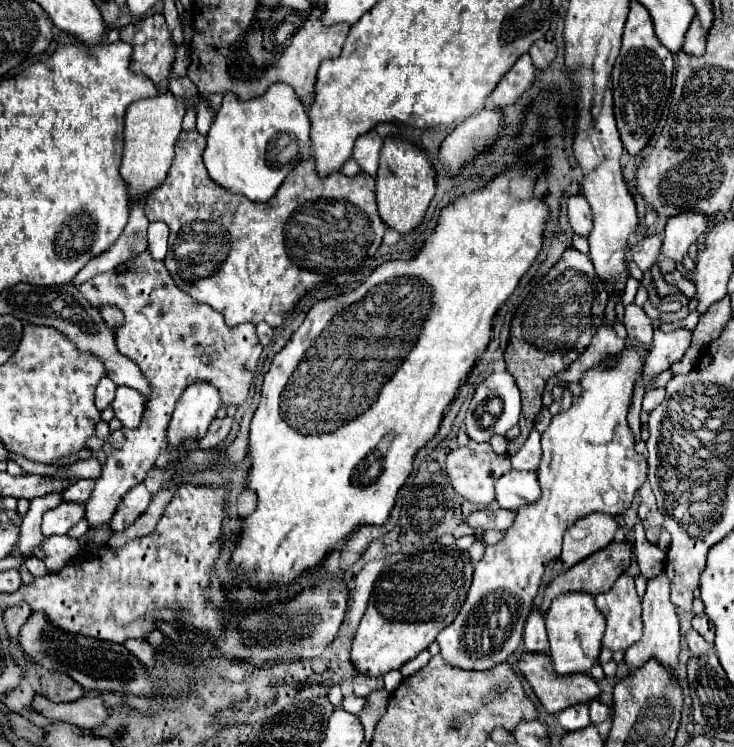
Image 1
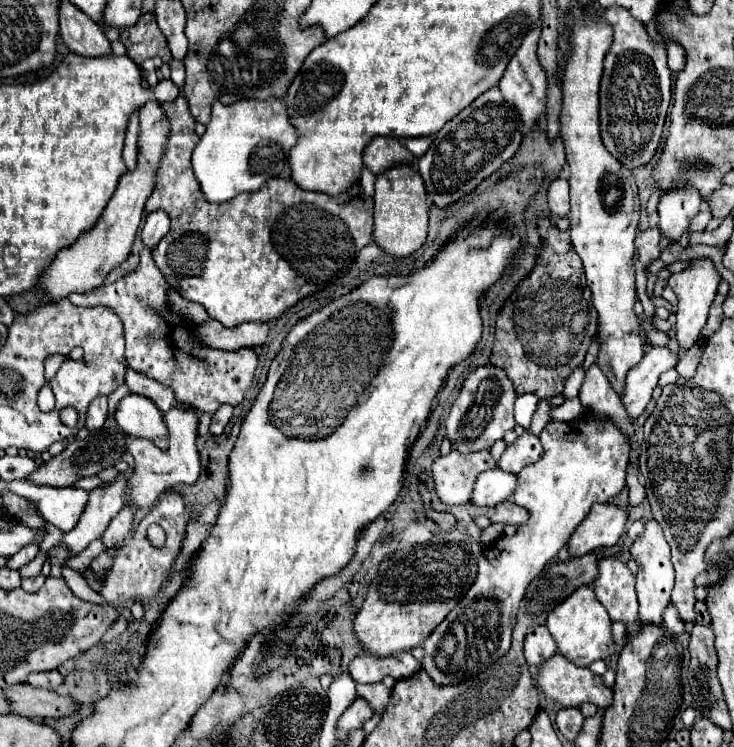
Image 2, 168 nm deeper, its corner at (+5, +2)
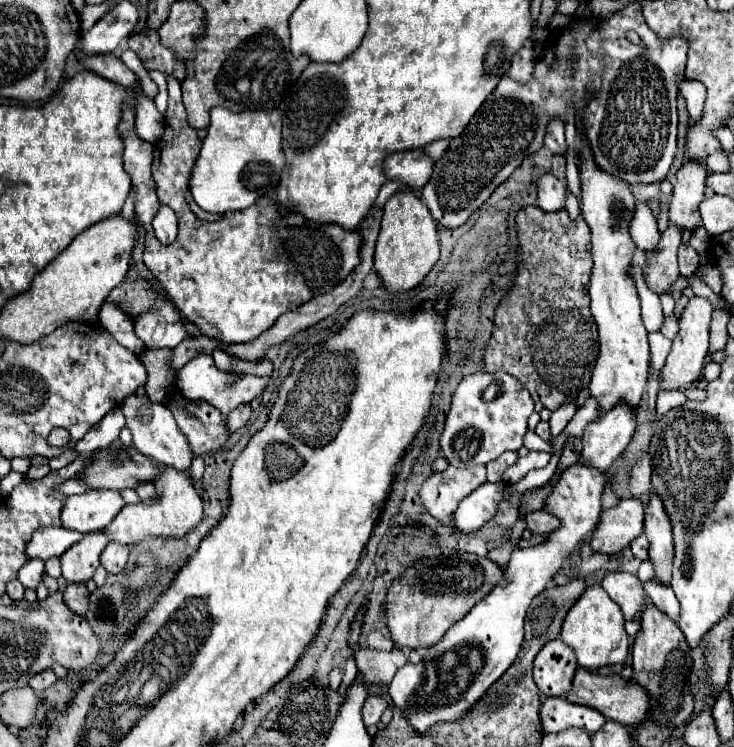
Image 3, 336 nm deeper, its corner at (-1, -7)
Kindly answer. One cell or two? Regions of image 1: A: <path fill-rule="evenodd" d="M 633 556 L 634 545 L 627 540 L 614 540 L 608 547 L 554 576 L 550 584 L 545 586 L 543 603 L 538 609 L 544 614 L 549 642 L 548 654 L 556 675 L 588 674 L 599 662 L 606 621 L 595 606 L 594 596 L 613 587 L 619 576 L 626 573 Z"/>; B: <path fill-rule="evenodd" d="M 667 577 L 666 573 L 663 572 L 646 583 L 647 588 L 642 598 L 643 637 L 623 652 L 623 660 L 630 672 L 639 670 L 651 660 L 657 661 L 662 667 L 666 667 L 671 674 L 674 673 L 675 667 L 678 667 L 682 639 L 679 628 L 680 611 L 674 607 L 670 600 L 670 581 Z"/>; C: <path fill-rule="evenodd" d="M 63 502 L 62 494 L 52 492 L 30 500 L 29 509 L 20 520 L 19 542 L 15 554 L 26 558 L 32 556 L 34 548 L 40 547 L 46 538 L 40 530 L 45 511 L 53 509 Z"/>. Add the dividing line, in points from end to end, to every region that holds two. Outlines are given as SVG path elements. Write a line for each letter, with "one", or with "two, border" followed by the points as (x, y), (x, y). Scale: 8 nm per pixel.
A: two, border (593, 596), (583, 591), (569, 591), (559, 594), (550, 603), (544, 614)
B: one
C: one

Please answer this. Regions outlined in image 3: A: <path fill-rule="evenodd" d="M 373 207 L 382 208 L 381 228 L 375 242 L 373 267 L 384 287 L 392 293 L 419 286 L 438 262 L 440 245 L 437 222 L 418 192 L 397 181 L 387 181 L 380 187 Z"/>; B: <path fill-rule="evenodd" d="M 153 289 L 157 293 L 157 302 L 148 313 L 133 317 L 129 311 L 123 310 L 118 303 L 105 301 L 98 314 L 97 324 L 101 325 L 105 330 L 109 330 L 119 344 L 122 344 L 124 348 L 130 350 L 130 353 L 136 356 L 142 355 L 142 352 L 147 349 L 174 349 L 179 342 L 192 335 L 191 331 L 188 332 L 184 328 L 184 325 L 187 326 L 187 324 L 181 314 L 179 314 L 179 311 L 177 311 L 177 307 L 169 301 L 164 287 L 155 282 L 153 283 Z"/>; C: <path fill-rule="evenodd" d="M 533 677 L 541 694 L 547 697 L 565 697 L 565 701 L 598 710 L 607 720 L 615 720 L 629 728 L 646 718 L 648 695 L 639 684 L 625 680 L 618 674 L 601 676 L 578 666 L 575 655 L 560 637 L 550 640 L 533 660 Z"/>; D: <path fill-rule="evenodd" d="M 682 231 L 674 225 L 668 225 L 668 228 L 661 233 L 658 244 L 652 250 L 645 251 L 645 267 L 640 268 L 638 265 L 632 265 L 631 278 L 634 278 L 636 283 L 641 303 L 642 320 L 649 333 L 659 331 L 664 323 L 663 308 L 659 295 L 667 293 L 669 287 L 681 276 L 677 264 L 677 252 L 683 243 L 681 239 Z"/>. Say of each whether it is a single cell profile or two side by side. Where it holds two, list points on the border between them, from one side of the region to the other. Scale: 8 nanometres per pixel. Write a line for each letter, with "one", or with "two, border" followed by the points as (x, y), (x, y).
A: two, border (406, 187), (398, 189), (382, 207)
B: two, border (135, 317), (135, 333), (141, 339), (146, 349)
C: two, border (578, 666), (570, 679), (570, 686), (565, 696)
D: two, border (644, 268), (642, 274), (646, 285), (658, 295)

